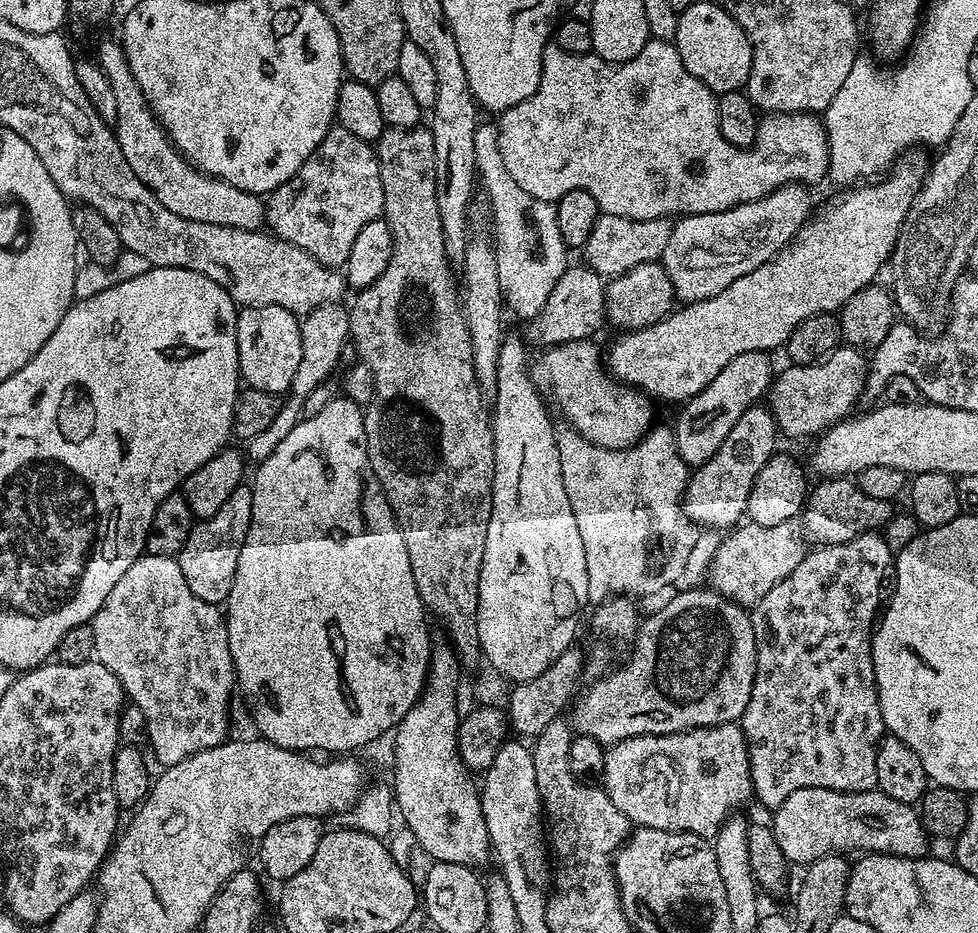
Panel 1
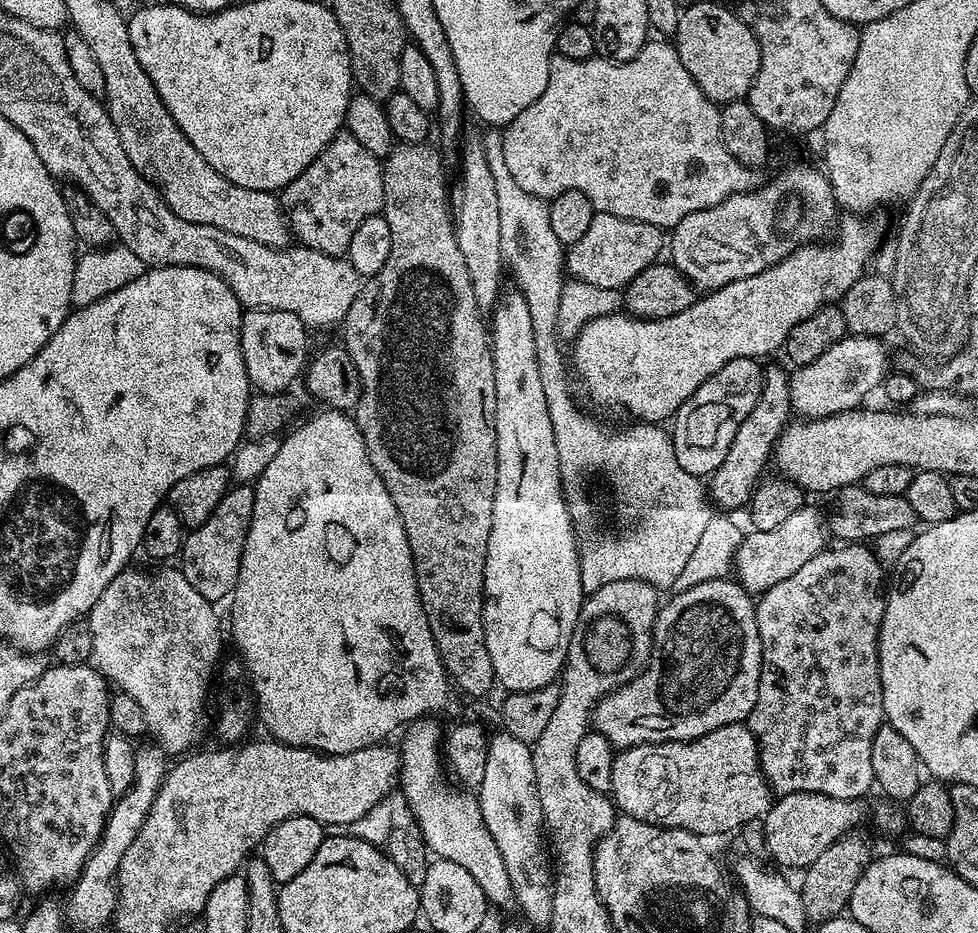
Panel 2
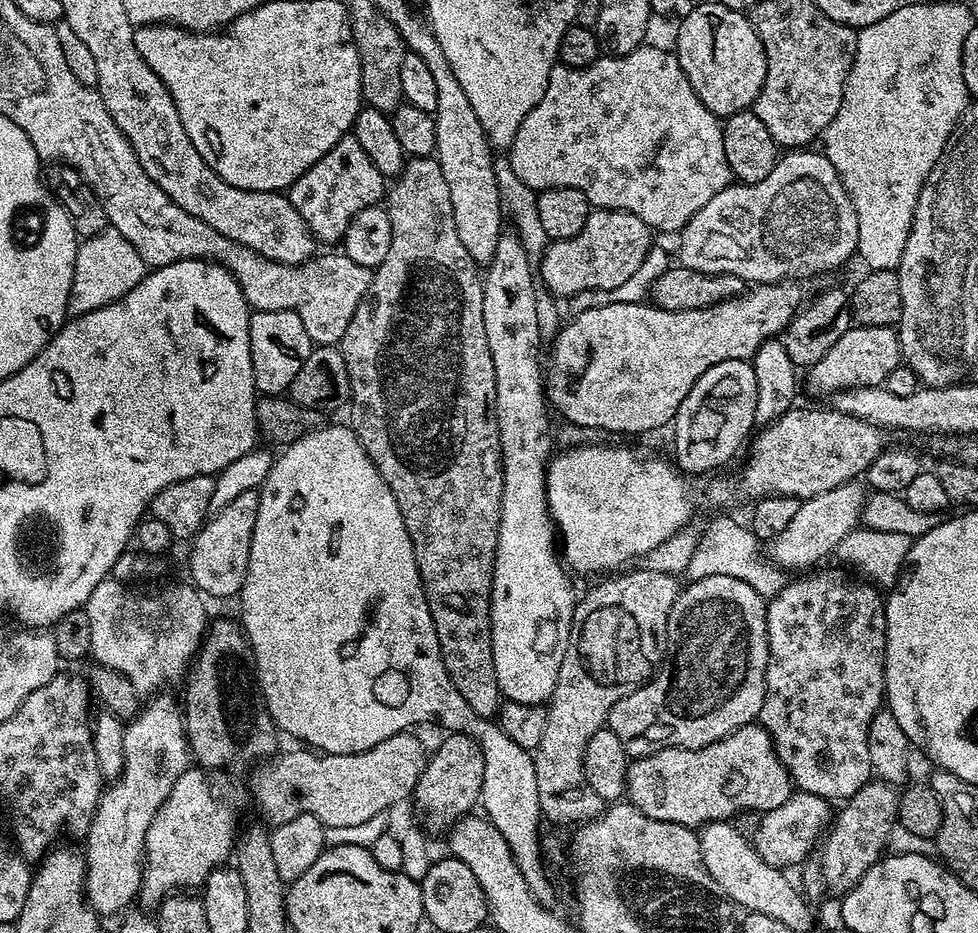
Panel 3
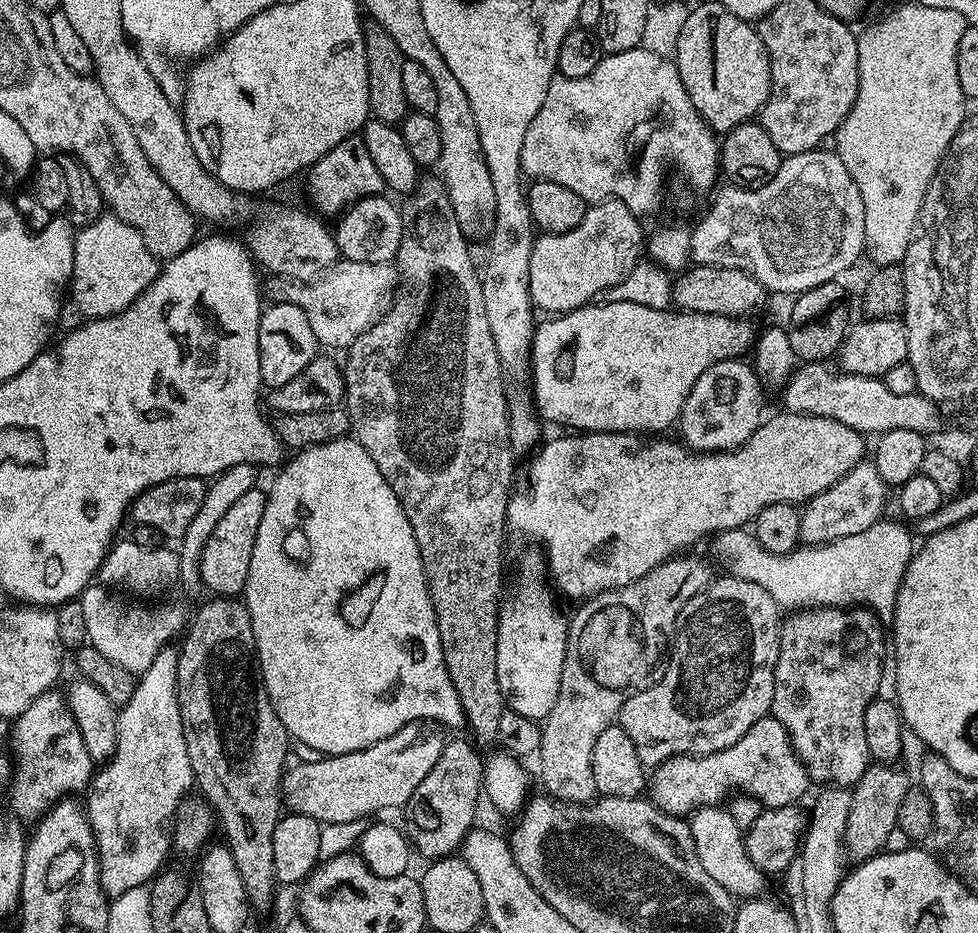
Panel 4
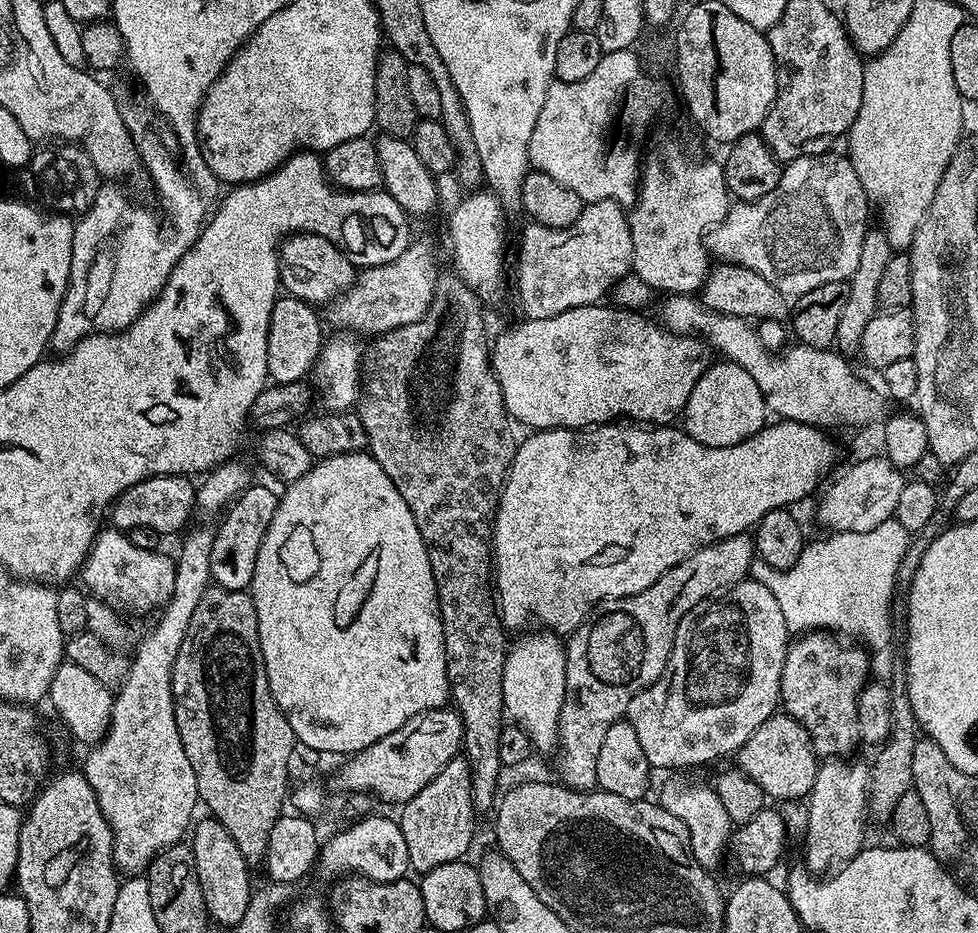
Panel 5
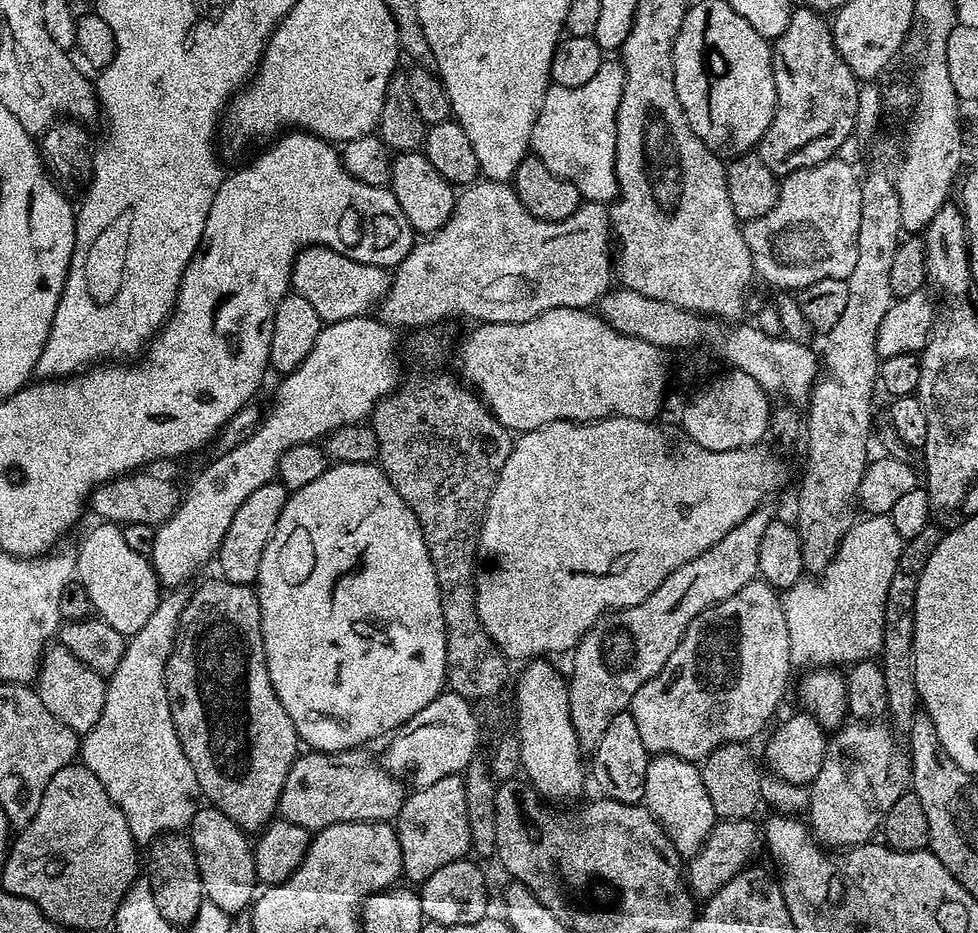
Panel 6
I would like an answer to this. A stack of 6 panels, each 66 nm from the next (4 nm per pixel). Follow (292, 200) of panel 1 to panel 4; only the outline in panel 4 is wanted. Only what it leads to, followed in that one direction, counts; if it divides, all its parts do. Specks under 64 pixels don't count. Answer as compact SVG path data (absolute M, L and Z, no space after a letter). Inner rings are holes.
M359 135L338 142L334 150L322 154L322 158L318 158L318 162L307 169L307 176L312 183L313 206L311 207L324 218L332 215L335 217L343 213L351 204L356 204L367 196L381 195L385 191L382 174L378 174L378 169L375 168L369 152L366 151L364 141Z

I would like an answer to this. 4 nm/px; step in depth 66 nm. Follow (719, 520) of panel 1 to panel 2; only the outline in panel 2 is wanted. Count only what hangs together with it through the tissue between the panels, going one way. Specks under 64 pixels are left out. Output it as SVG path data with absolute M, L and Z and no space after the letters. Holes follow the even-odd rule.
M787 367L784 368L764 368L764 385L762 394L758 394L758 403L754 410L750 410L750 414L746 414L746 422L738 426L738 434L734 434L734 442L730 442L730 450L722 466L718 466L718 470L714 470L707 481L706 488L710 493L711 503L717 509L743 509L751 501L752 492L765 475L764 467L767 464L769 467L776 442L790 423L790 372Z

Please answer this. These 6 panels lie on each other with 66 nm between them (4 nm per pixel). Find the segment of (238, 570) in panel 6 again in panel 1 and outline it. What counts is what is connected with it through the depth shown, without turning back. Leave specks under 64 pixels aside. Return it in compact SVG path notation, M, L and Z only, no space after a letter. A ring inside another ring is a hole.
M242 486L222 502L218 514L214 518L193 523L192 531L186 538L186 546L182 546L179 562L182 574L186 578L186 586L202 598L202 602L223 605L230 594L230 586L234 586L234 570L238 570L238 554L242 554L242 542L246 542L246 534L252 521L252 490Z

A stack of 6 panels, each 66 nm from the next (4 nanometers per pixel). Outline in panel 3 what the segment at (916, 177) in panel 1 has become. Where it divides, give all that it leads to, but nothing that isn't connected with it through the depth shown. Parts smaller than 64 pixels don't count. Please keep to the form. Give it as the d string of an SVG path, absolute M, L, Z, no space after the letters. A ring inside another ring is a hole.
M792 278L779 280L776 284L752 284L739 296L698 310L671 312L670 310L662 310L651 302L643 302L598 306L596 309L575 313L571 317L573 320L569 324L567 321L551 341L552 353L549 356L547 353L546 356L546 399L555 411L557 408L565 416L563 419L567 423L577 424L579 428L589 430L597 428L600 432L652 432L655 428L662 427L663 424L664 427L671 425L672 421L676 419L678 406L682 406L682 398L686 398L686 394L690 394L694 382L698 382L698 378L702 378L702 374L706 374L706 370L710 370L710 366L727 360L751 361L752 357L756 355L758 346L762 346L762 342L779 337L783 333L786 325L791 322L796 311L802 307L806 300L803 290L796 284L799 283Z

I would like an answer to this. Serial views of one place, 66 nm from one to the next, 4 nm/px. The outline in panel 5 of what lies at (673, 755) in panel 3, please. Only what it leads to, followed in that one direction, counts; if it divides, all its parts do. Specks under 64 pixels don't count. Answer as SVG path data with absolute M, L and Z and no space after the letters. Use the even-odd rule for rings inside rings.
M778 710L735 753L735 763L746 775L758 782L765 797L776 800L796 800L807 797L814 786L818 757L812 748L812 740L793 716Z

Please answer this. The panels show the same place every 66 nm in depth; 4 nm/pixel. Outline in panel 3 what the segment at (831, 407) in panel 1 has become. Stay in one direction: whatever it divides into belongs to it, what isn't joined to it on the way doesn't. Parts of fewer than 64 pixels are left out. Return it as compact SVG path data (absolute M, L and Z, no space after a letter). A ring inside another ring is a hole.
M853 326L807 369L808 388L825 398L851 388L879 388L886 374L890 374L890 370L897 368L901 362L900 338L895 327Z

